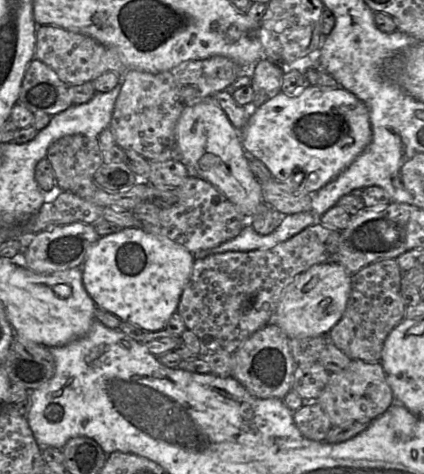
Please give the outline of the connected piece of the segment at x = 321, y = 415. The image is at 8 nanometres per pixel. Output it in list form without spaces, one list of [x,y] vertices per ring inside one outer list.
[[[305,401],[293,416],[300,433],[310,440],[324,441],[332,428],[327,413],[316,401]]]

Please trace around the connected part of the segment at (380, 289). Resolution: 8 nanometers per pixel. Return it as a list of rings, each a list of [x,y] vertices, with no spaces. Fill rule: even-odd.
[[[385,259],[373,262],[352,275],[347,308],[329,332],[330,341],[352,360],[380,362],[387,336],[405,319],[407,306],[401,297],[403,274],[397,259]]]

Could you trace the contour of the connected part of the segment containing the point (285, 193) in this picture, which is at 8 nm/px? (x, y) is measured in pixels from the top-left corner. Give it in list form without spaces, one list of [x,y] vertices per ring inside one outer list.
[[[296,173],[285,181],[271,179],[261,182],[263,200],[266,205],[289,215],[300,212],[311,212],[311,194],[294,194],[303,180],[302,173]]]

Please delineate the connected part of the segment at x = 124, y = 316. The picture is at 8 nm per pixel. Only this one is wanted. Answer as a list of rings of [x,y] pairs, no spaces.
[[[126,227],[118,232],[100,237],[99,240],[88,249],[84,262],[82,263],[82,280],[87,293],[97,307],[114,314],[122,322],[129,322],[137,327],[140,327],[146,332],[155,332],[164,329],[171,315],[177,311],[181,294],[191,277],[194,262],[195,258],[193,254],[183,245],[176,243],[164,236],[145,232],[141,228]]]

